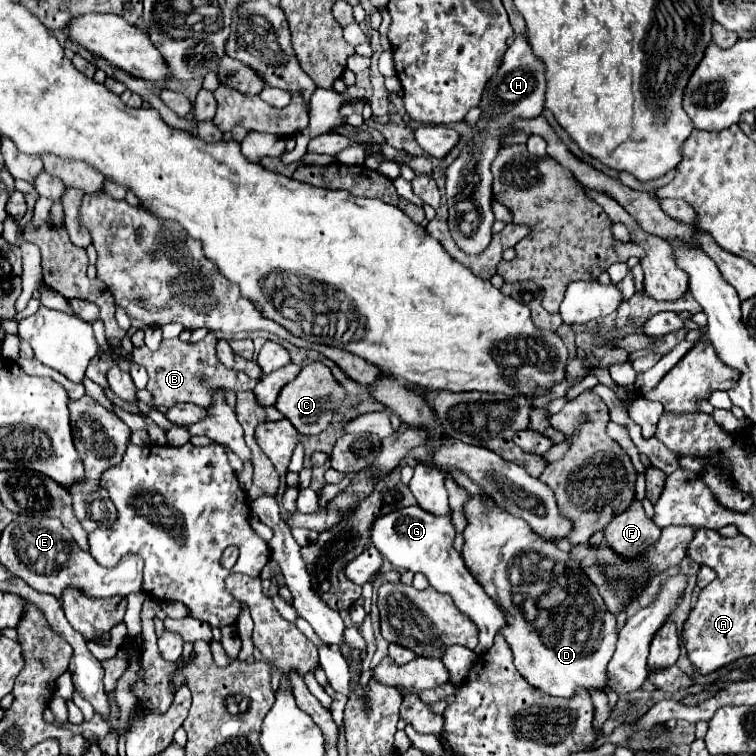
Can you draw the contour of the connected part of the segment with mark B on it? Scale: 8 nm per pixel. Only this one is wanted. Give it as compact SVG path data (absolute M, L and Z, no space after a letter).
M208 333L202 341L190 345L190 343L182 343L180 339L164 339L162 345L156 351L150 351L146 345L144 347L134 347L132 351L132 359L146 367L148 371L148 385L146 389L152 395L152 403L158 409L168 409L176 403L194 403L198 407L208 407L210 405L210 397L216 389L228 391L234 389L238 391L252 391L256 387L256 379L250 379L246 373L242 371L232 371L226 369L218 357L216 357L216 337L212 333Z

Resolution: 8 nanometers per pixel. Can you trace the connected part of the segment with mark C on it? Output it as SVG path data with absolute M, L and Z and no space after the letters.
M310 363L300 371L300 375L296 375L296 379L292 379L288 385L282 387L274 405L298 429L298 433L318 435L330 425L336 405L344 401L344 395L346 391L334 381L328 367L324 367L322 363Z

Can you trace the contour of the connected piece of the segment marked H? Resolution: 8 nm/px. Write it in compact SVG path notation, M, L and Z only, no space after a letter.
M516 37L514 43L504 53L502 65L492 75L492 79L486 83L480 109L482 115L472 127L472 131L478 137L472 137L472 141L462 147L456 161L452 161L444 175L446 175L446 201L450 211L450 233L456 241L456 245L468 253L476 255L482 253L490 239L492 239L492 173L490 165L496 157L496 151L500 151L502 141L514 133L514 121L516 119L534 119L544 109L544 91L546 91L546 77L544 77L544 63L532 53L526 37Z

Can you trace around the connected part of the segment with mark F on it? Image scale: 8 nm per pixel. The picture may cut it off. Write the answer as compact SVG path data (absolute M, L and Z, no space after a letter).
M638 501L632 507L612 519L612 523L604 529L606 543L616 555L624 559L636 559L646 553L646 549L660 539L660 529L652 519L646 517L642 505Z

